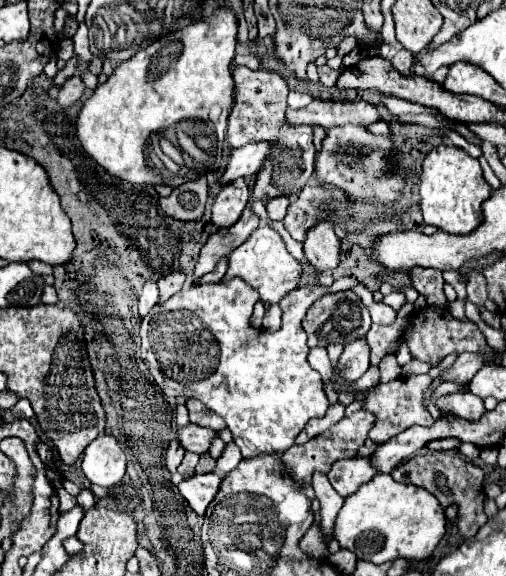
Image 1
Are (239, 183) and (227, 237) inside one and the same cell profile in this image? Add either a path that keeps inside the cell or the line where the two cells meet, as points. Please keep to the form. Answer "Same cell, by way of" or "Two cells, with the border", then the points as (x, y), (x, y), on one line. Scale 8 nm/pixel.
Two cells, with the border (215, 229), (231, 228), (232, 224), (236, 224), (236, 222), (240, 219), (242, 212), (249, 206)

